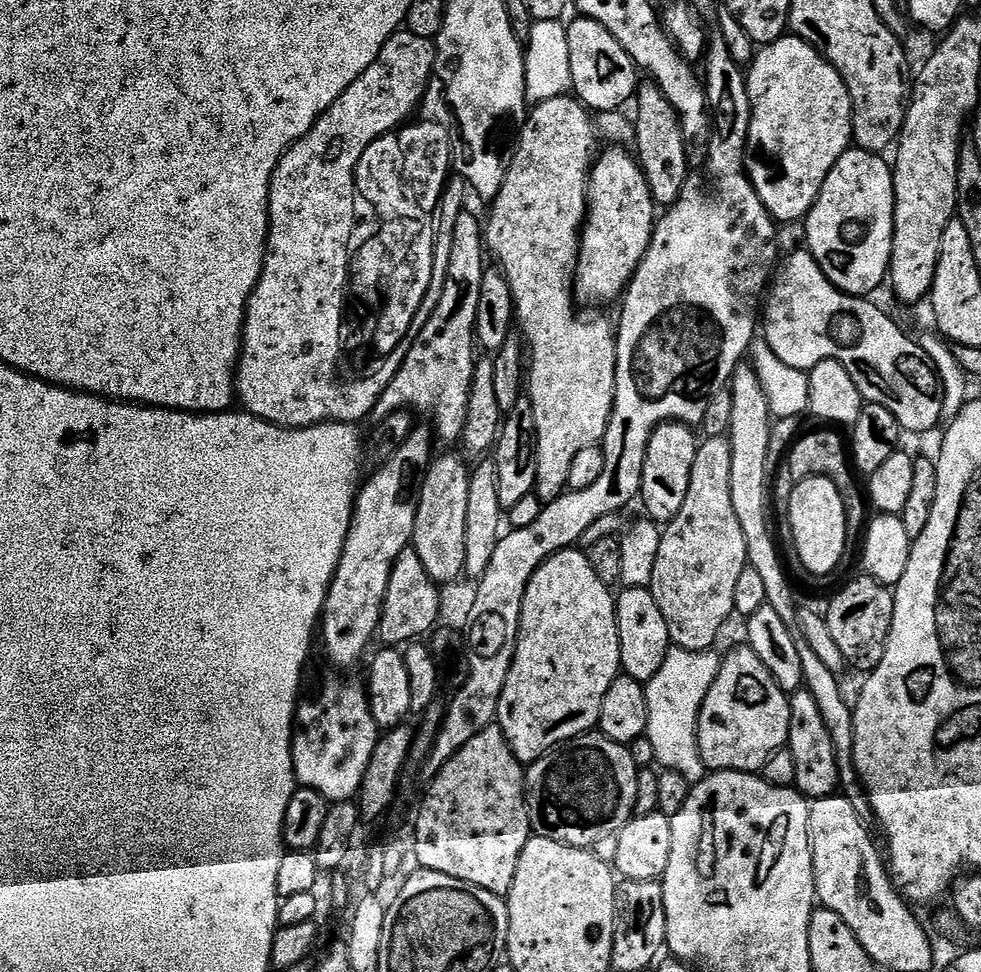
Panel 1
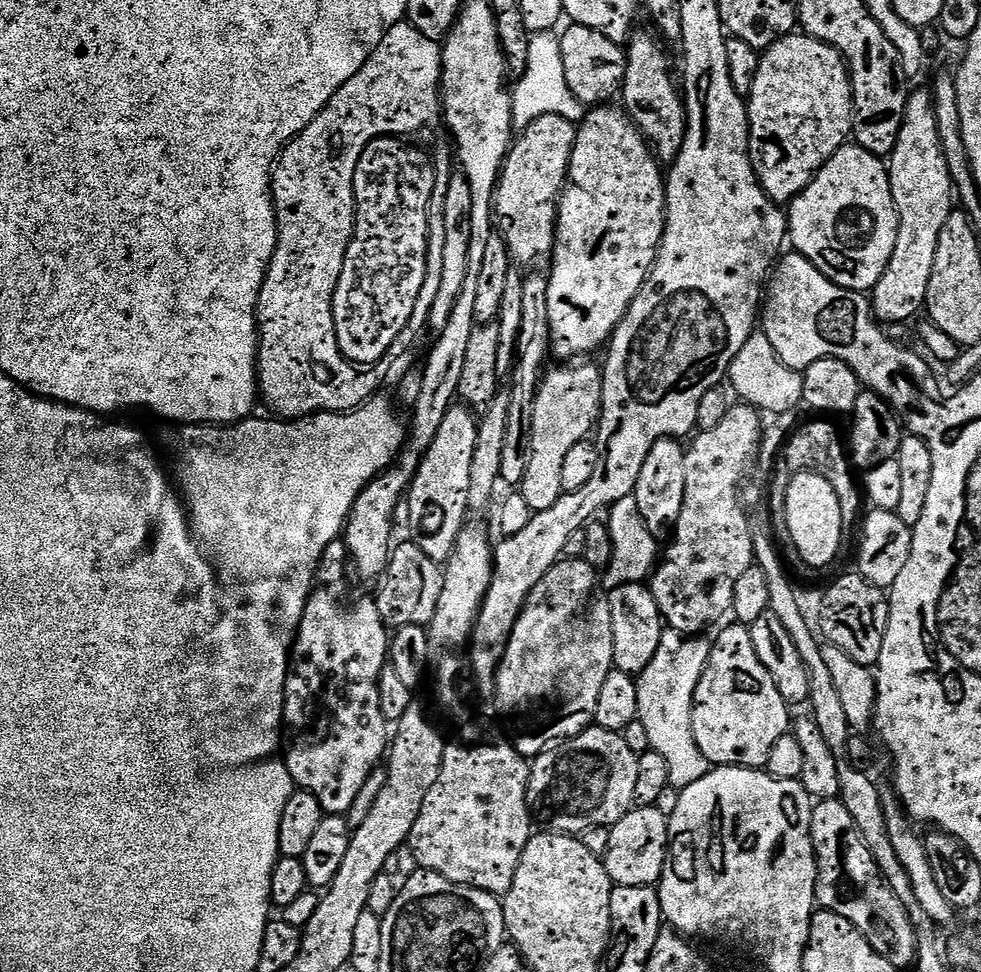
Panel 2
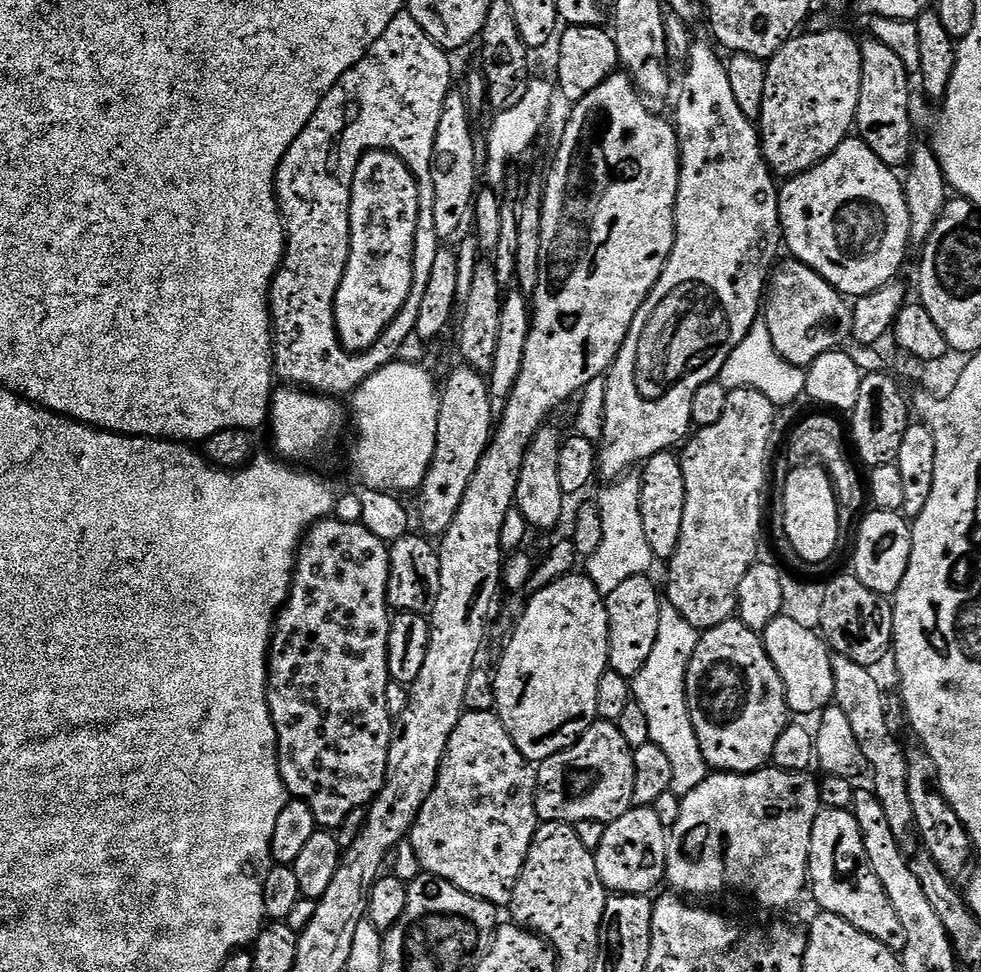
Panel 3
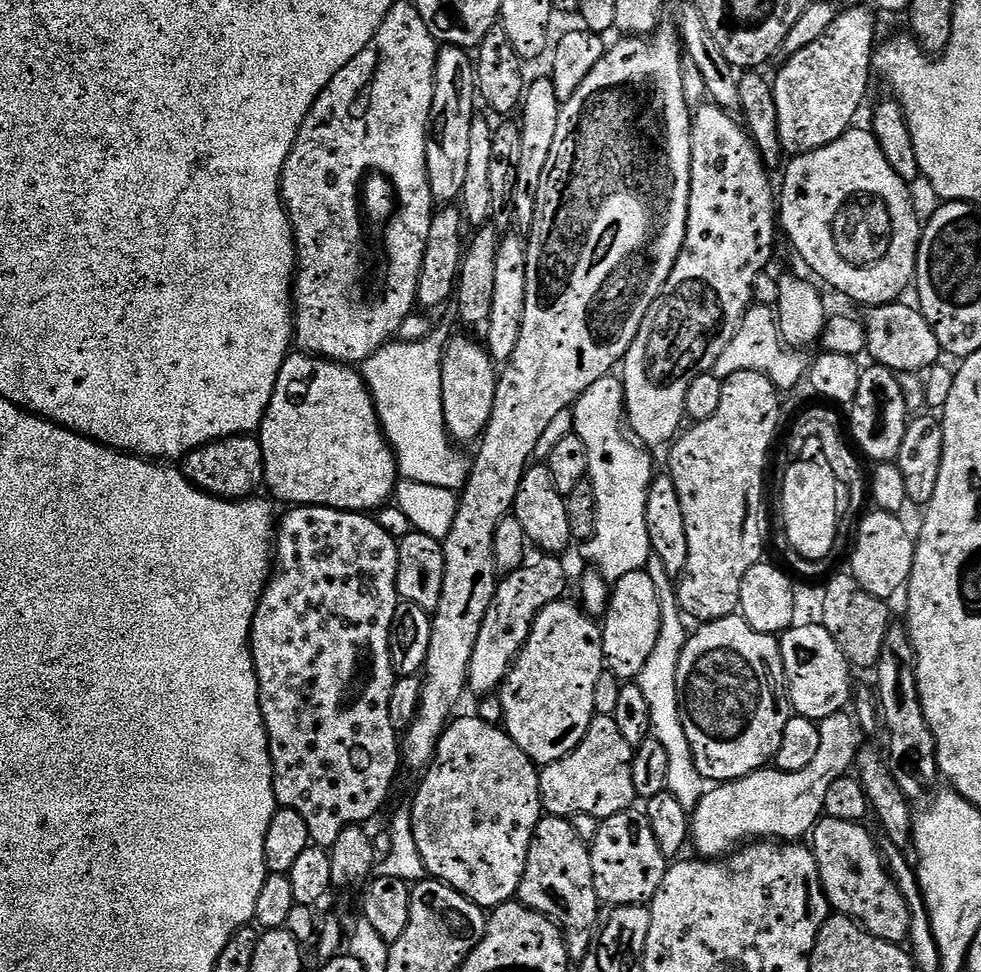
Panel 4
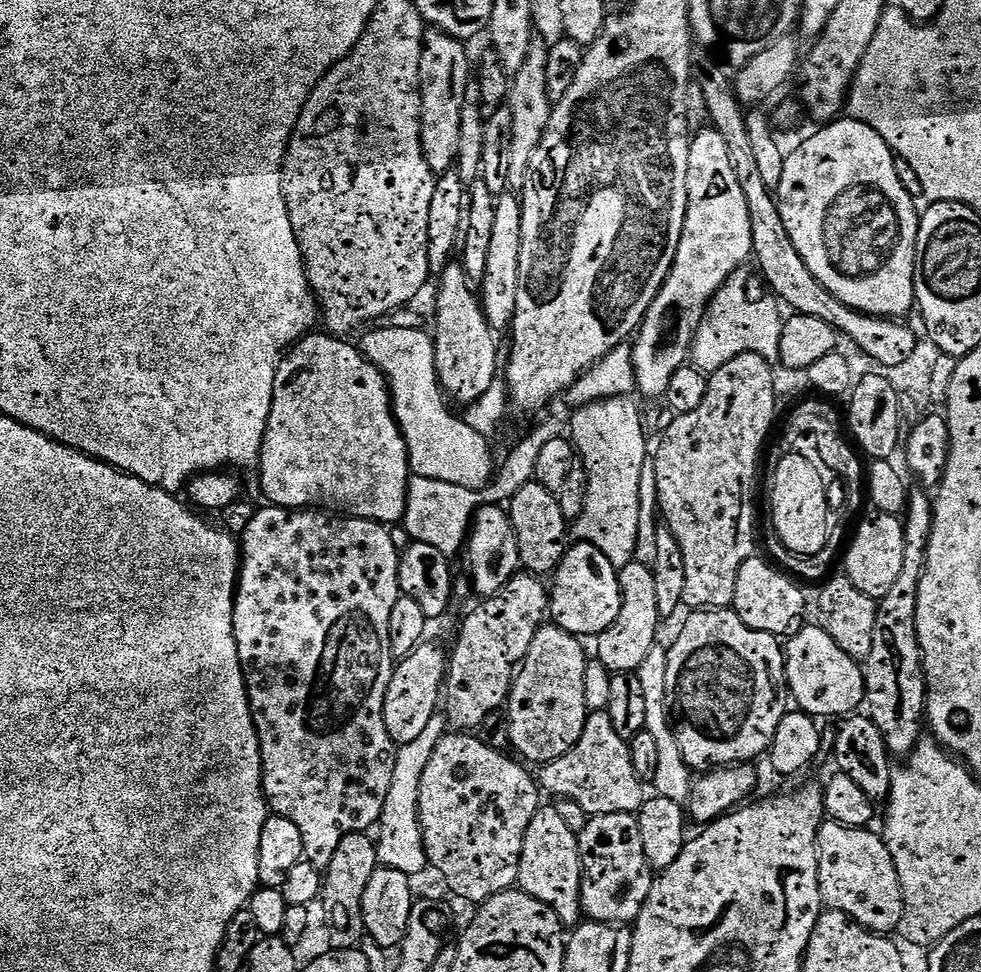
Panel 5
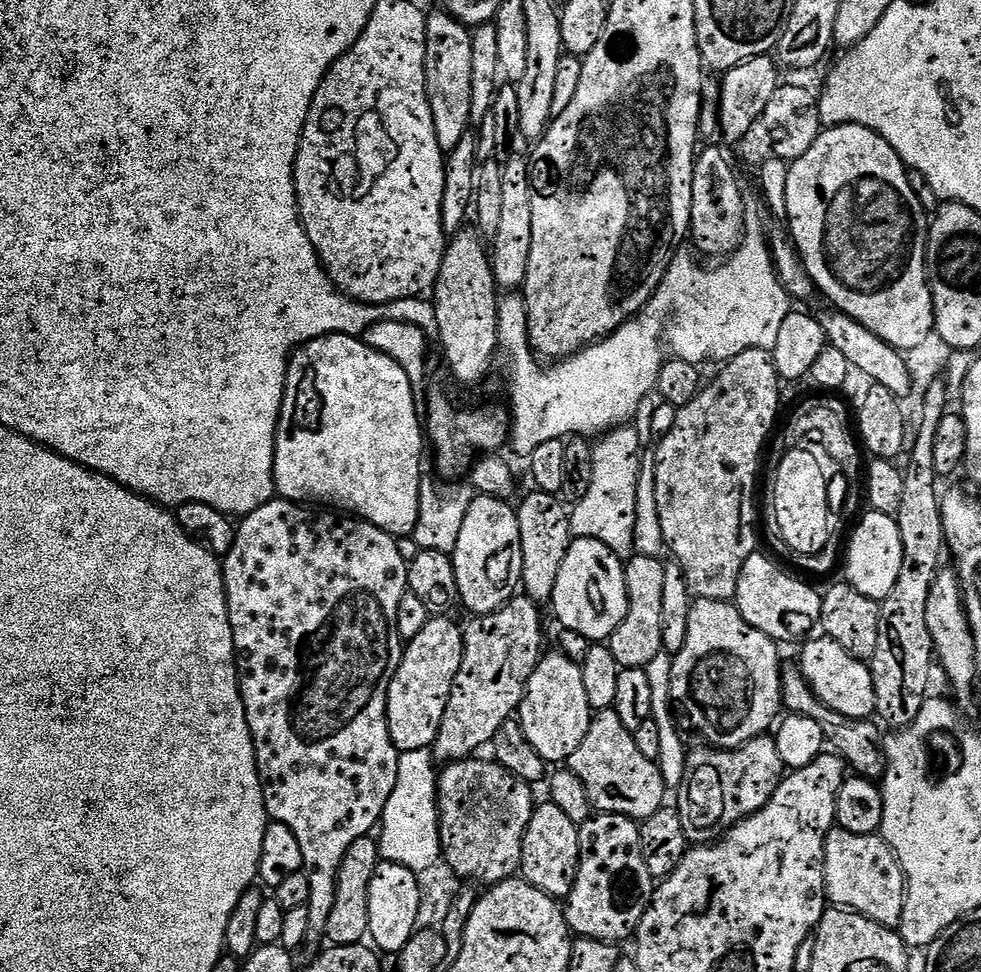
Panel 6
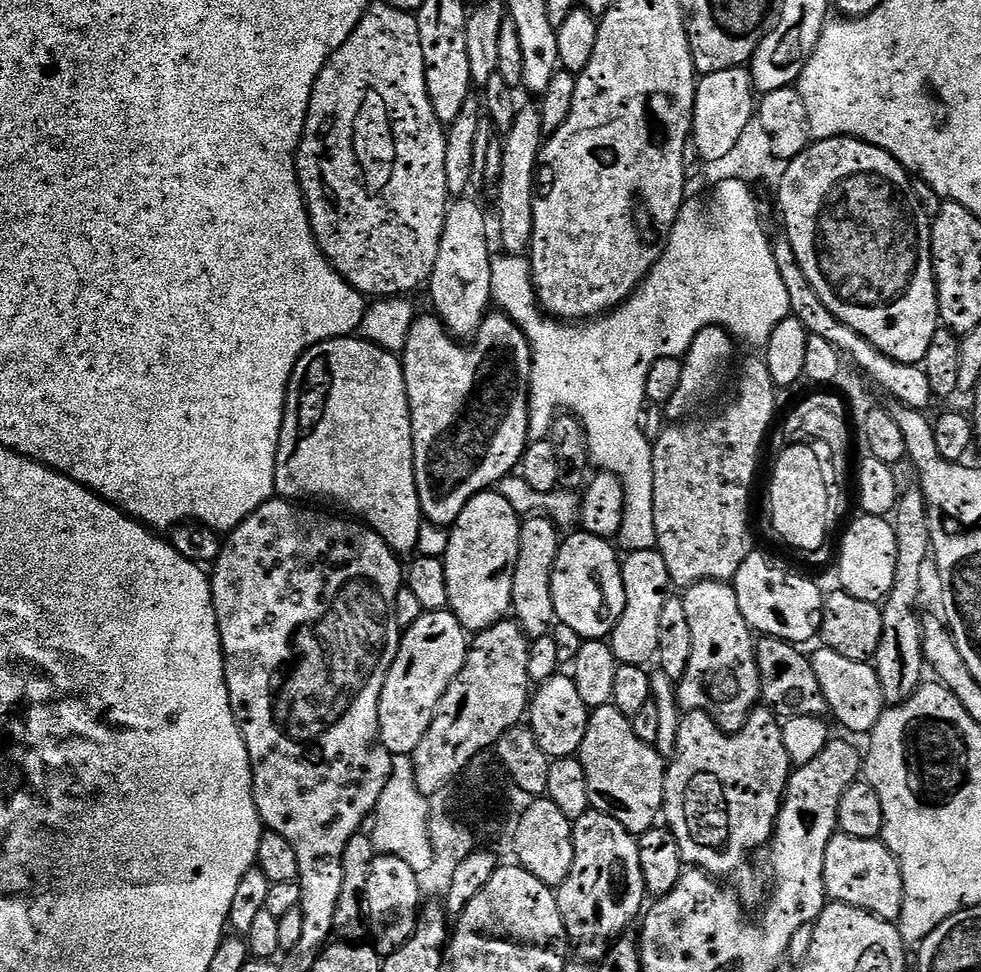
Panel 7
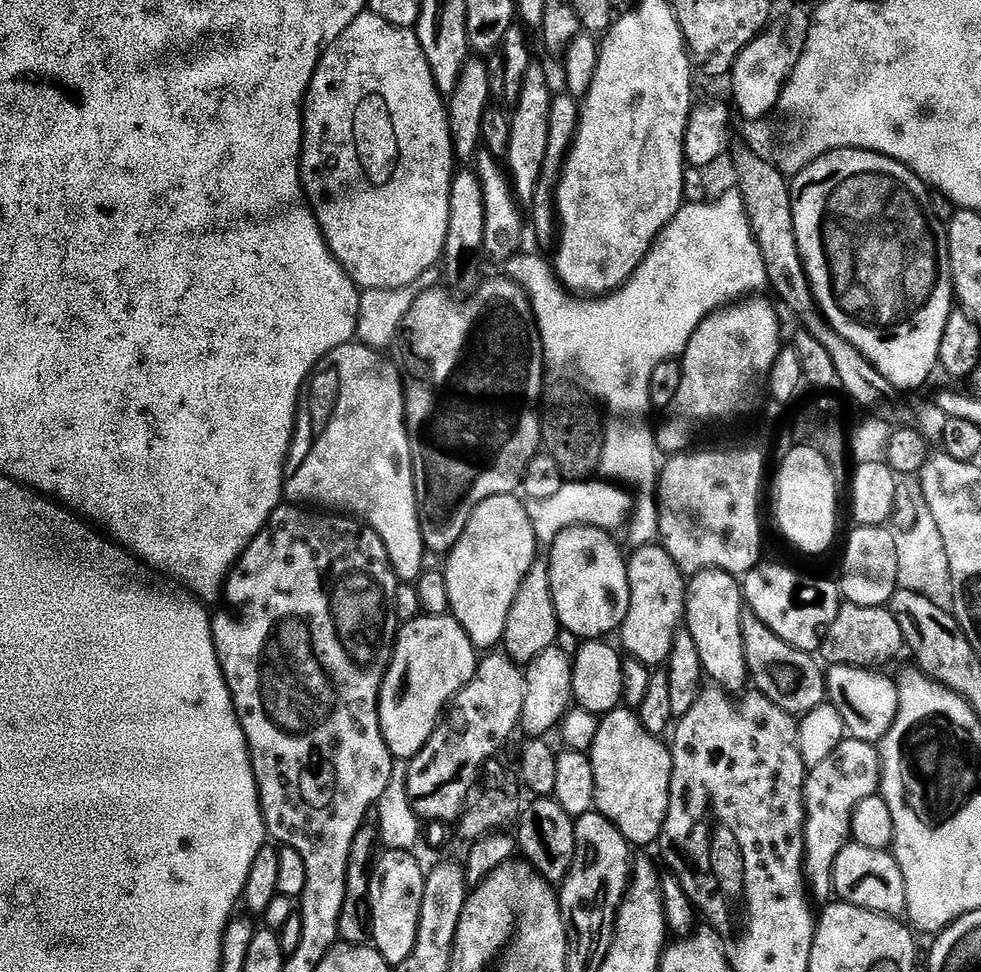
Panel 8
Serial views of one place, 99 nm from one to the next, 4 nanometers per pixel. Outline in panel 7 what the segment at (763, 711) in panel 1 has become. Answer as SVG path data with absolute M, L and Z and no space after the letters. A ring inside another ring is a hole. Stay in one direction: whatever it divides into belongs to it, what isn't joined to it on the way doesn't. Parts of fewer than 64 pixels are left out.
M700 580L686 589L682 599L693 644L688 665L678 680L679 707L685 713L704 712L724 732L742 730L762 697L756 640L738 610L735 587L723 580Z

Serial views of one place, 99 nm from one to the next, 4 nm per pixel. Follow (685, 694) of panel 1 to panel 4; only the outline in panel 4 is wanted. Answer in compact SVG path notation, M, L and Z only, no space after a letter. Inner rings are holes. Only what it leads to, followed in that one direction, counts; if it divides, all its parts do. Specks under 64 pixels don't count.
M651 555L646 567L650 578L654 578L654 586L658 590L660 599L660 629L658 630L658 643L646 658L646 666L642 666L638 683L649 706L649 722L651 724L651 735L666 749L670 761L670 771L666 774L668 783L667 791L682 802L686 809L695 808L698 801L702 799L706 791L706 781L702 774L698 774L696 763L690 750L690 742L686 742L686 730L682 730L682 718L678 706L678 690L676 689L676 675L678 674L678 658L686 646L690 635L687 628L686 617L680 610L680 604L676 601L677 585L674 579L666 572L665 563L655 555Z

